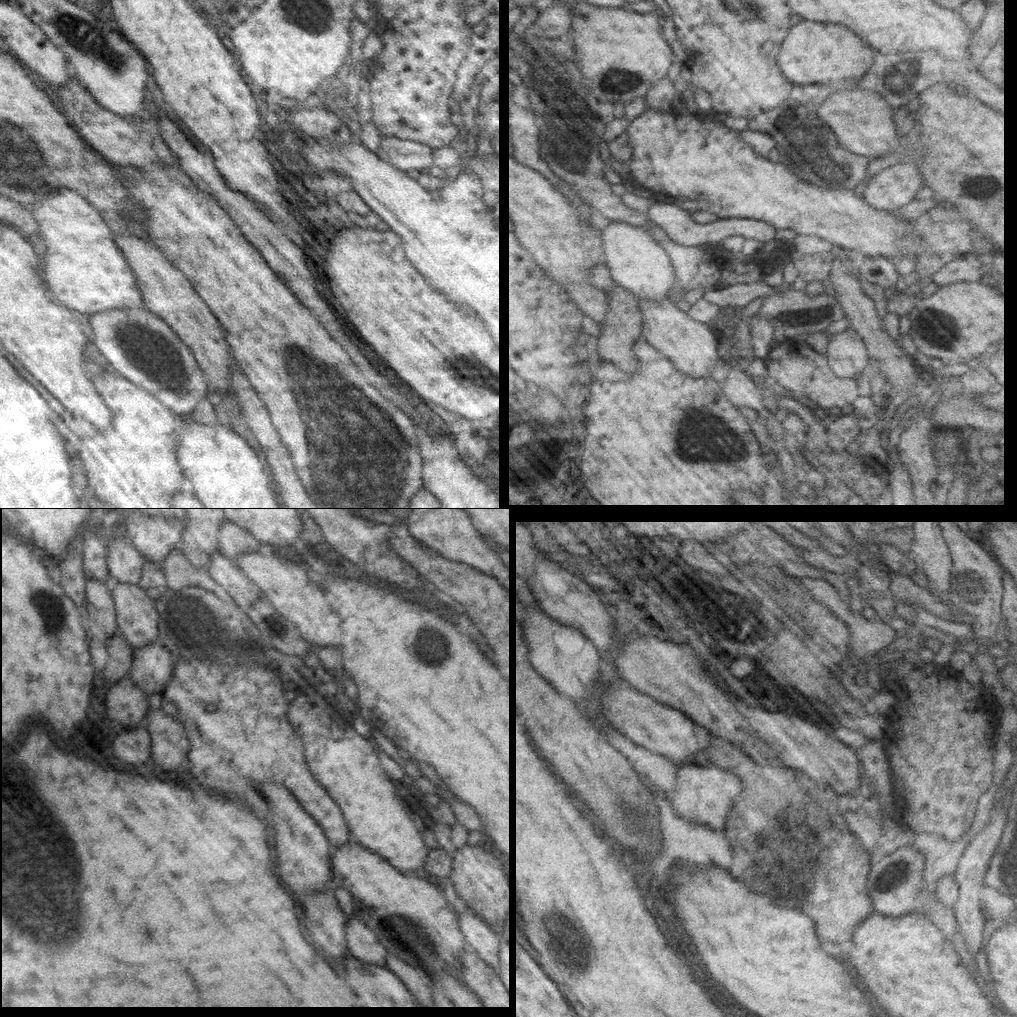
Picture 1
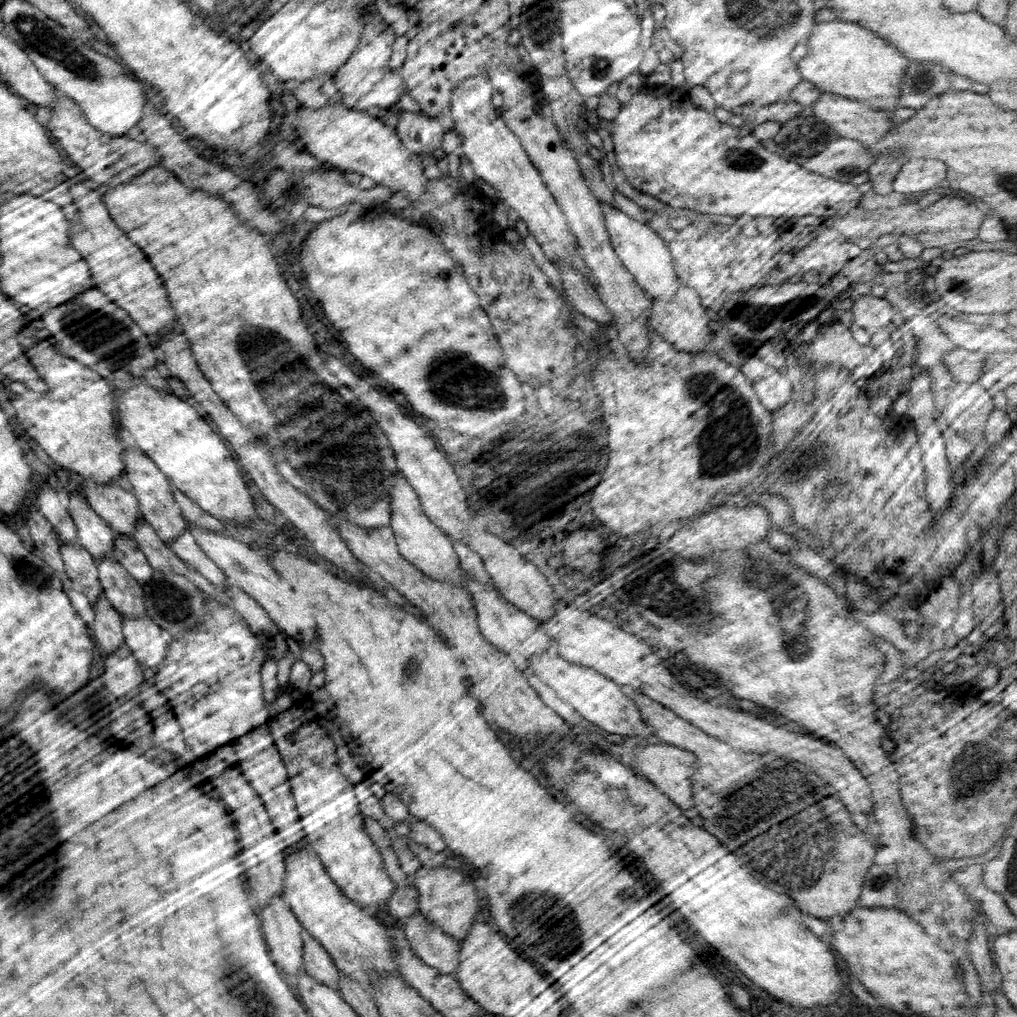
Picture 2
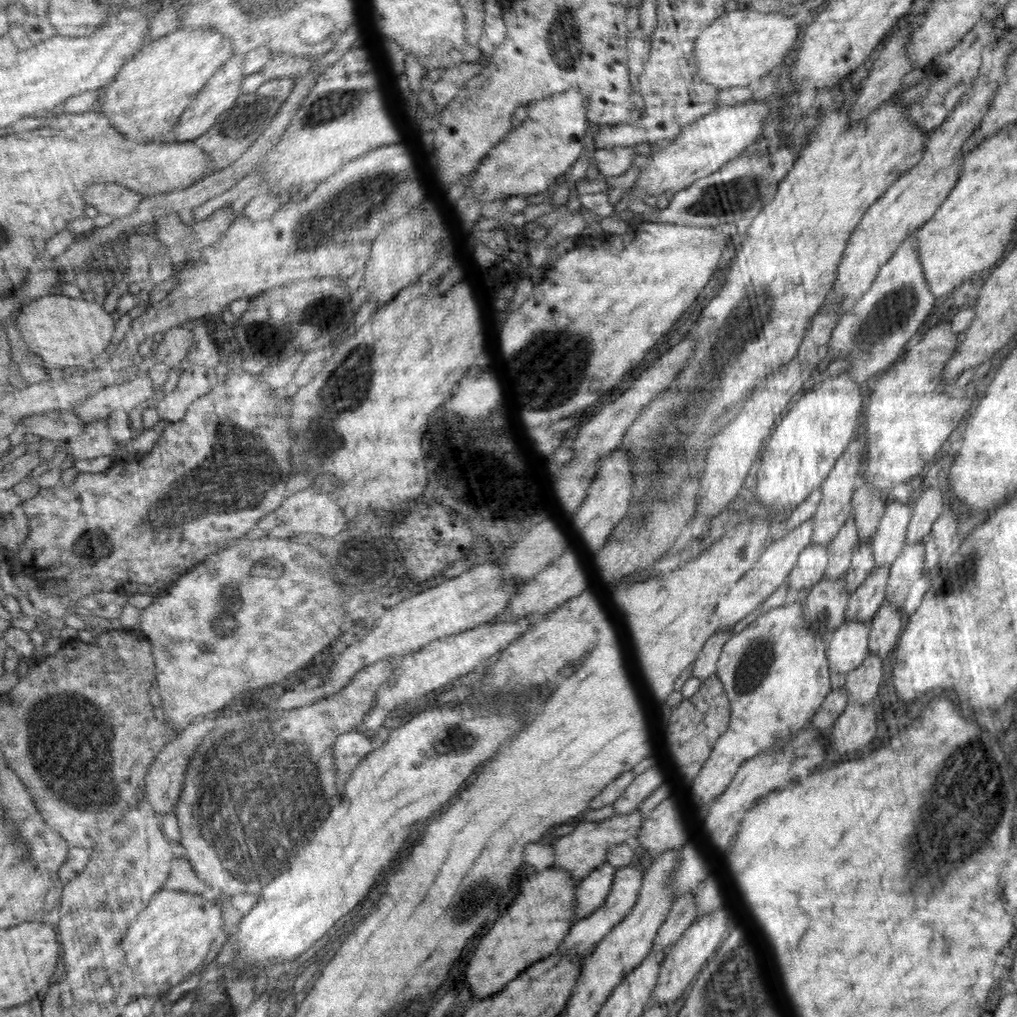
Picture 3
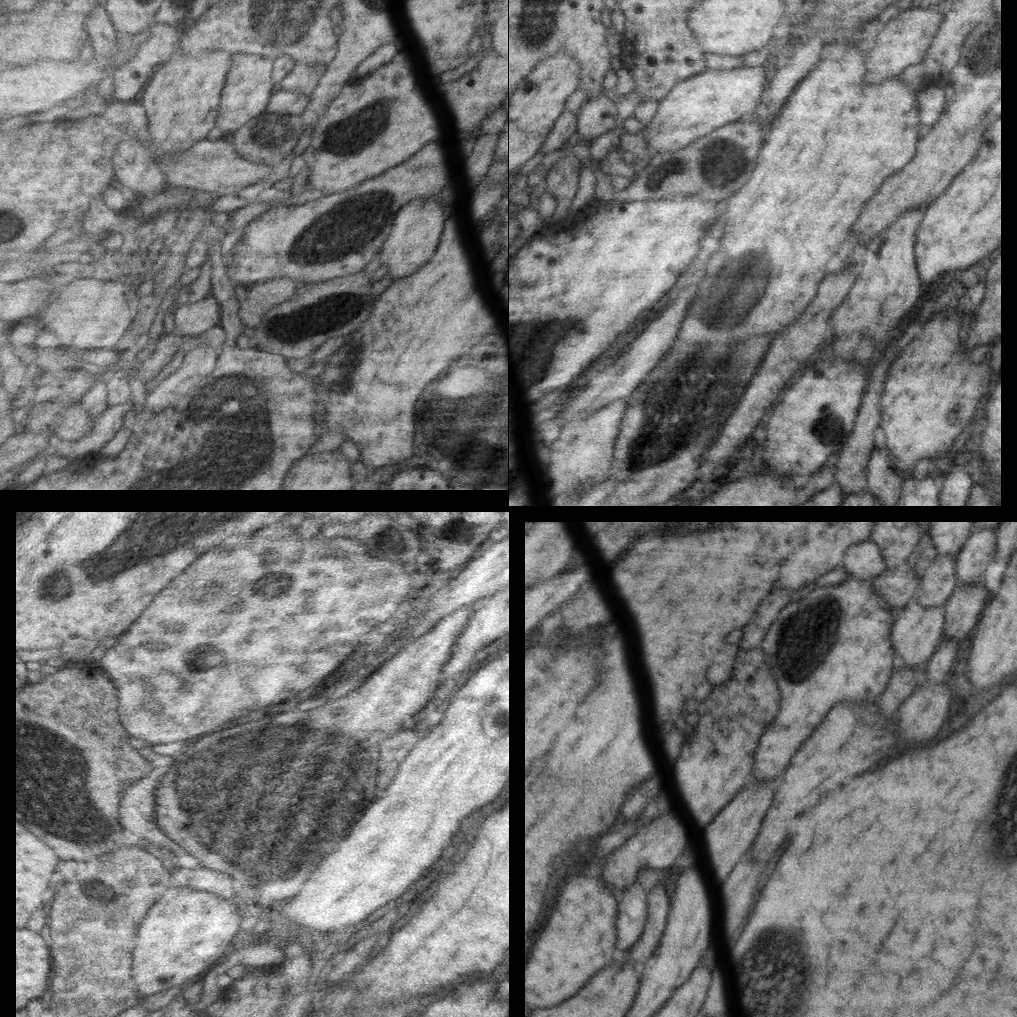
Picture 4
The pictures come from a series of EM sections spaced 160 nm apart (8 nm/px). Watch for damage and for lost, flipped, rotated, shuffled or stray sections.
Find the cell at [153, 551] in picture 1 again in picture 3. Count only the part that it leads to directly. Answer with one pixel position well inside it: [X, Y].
[866, 509]

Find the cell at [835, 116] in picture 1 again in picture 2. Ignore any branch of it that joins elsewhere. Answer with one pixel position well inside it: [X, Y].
[851, 120]

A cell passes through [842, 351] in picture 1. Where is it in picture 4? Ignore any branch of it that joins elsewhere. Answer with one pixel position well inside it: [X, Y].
[196, 319]

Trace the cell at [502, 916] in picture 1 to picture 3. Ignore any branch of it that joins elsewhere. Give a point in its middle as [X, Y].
[583, 852]

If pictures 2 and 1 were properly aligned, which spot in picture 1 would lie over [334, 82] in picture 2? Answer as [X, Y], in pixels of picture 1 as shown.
[295, 91]

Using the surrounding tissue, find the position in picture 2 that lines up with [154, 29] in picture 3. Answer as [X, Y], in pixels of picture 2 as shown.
[877, 22]

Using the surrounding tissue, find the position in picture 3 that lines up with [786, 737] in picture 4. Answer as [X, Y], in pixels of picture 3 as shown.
[745, 737]

